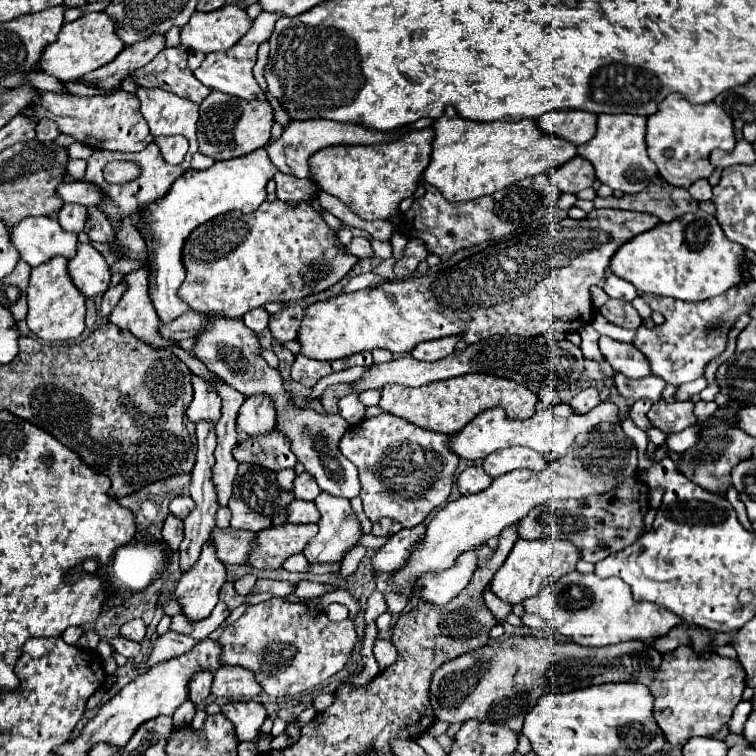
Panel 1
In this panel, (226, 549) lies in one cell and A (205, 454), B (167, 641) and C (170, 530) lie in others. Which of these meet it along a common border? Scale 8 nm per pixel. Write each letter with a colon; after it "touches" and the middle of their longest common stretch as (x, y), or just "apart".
A: touches (211, 531)
B: apart
C: apart

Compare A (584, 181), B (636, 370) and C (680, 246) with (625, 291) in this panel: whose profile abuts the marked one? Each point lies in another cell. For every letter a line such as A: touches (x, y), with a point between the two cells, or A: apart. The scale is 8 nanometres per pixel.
A: apart
B: apart
C: touches (628, 281)

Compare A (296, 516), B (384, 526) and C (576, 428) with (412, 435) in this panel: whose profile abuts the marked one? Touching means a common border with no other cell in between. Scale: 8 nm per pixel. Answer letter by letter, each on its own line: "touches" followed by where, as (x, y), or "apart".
A: apart
B: touches (389, 517)
C: touches (452, 450)

